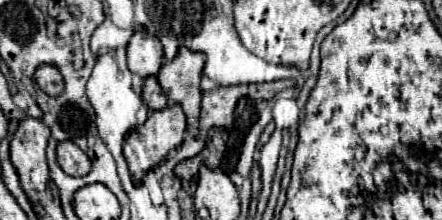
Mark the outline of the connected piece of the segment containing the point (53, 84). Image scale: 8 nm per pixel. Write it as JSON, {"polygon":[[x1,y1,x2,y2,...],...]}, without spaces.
{"polygon":[[54,65,38,67,36,75,34,75,34,81,50,97,58,97,64,91,64,79]]}

